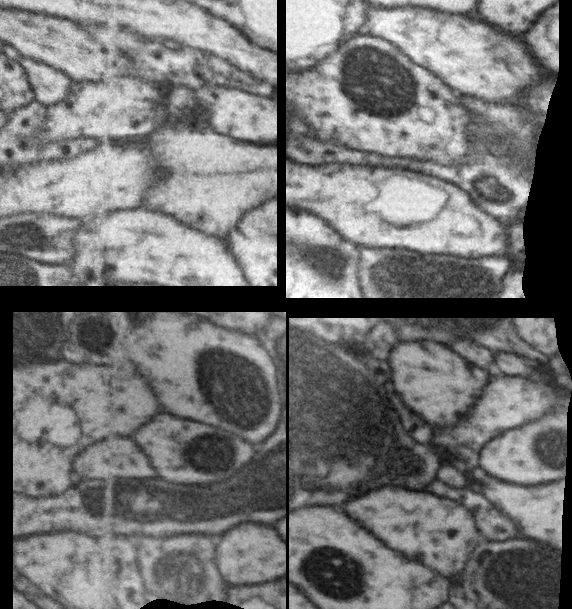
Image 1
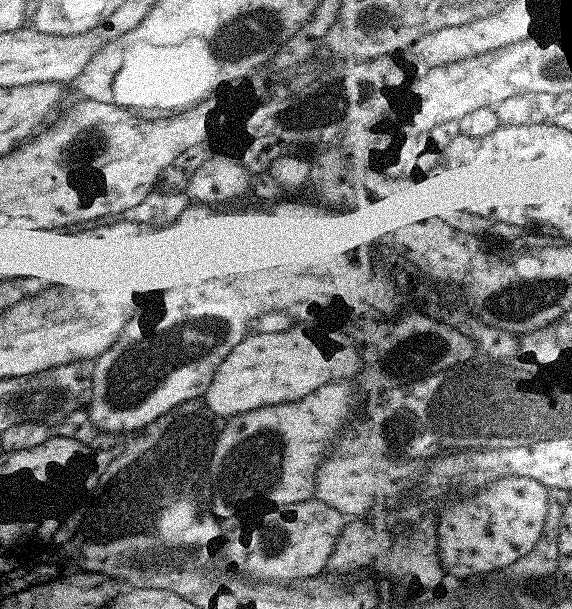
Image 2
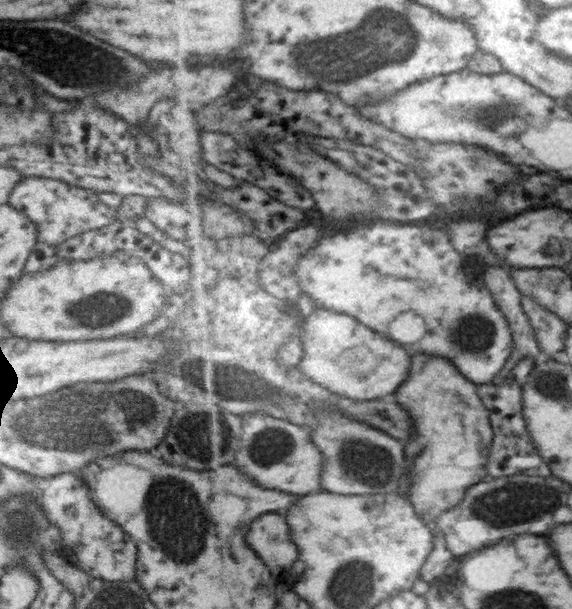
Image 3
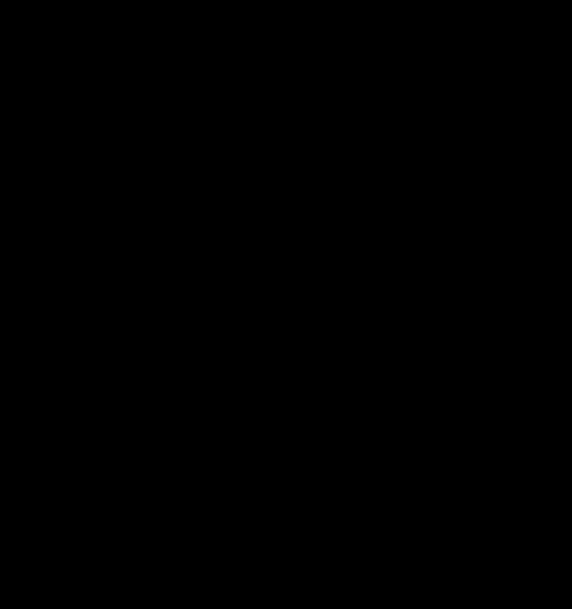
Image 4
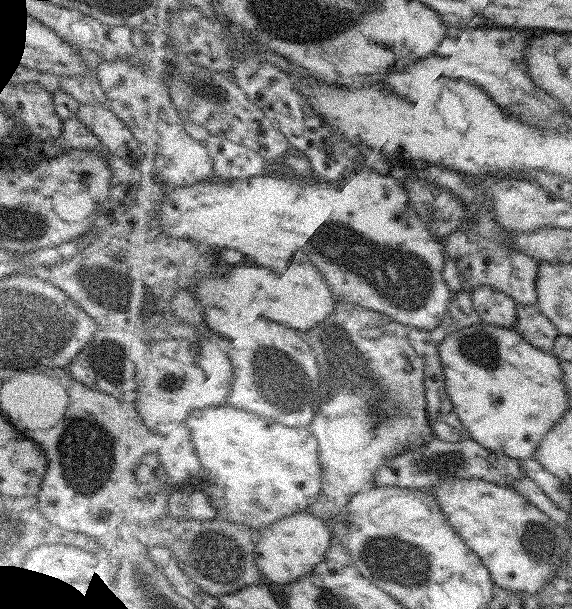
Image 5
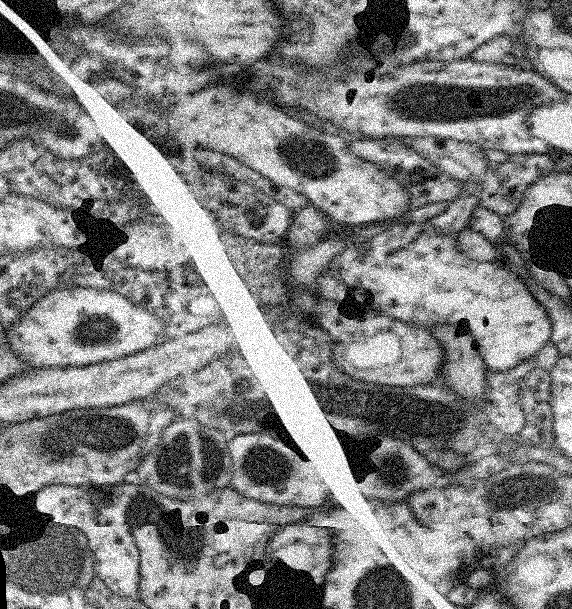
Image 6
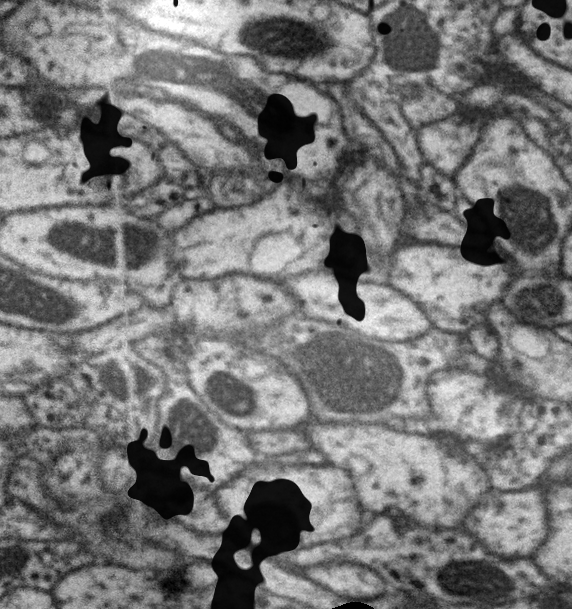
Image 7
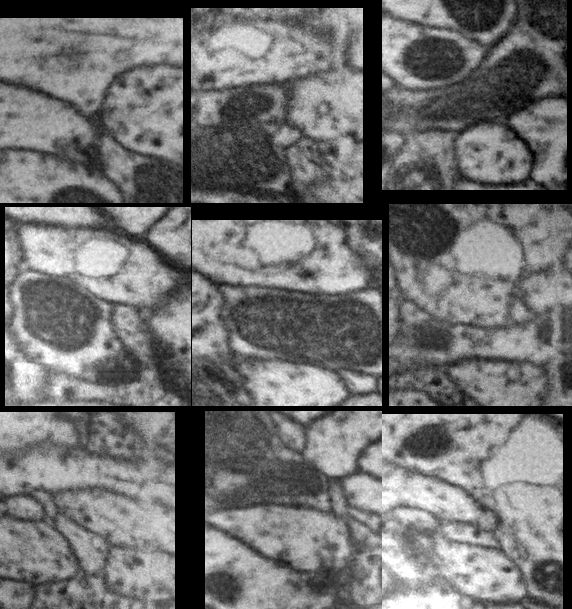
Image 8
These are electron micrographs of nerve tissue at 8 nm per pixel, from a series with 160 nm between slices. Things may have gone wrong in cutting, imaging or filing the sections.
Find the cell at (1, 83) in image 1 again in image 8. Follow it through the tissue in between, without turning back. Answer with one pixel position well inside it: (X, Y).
(25, 551)

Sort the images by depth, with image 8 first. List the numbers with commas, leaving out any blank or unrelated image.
8, 1, 2, 5, 3, 6, 7

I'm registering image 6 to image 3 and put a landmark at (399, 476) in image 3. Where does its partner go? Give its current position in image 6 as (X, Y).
(405, 474)

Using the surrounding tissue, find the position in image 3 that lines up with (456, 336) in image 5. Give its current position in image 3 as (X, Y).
(518, 380)

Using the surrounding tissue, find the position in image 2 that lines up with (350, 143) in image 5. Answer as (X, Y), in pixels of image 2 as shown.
(157, 165)

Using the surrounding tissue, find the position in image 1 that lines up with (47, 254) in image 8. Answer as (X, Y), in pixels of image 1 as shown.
(368, 21)

